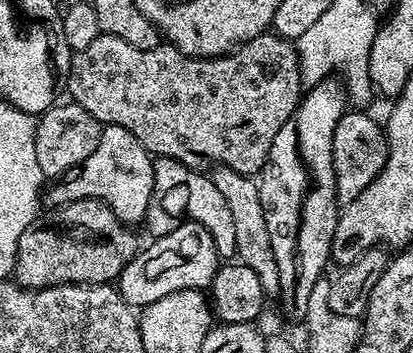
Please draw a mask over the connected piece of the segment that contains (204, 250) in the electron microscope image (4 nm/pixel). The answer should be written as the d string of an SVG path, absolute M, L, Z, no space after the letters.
M181 220L174 226L177 227L167 231L162 238L155 239L146 250L144 247L137 257L132 258L123 268L119 289L130 306L150 306L172 290L184 290L197 284L201 274L208 275L218 269L218 243L208 227L194 220Z

